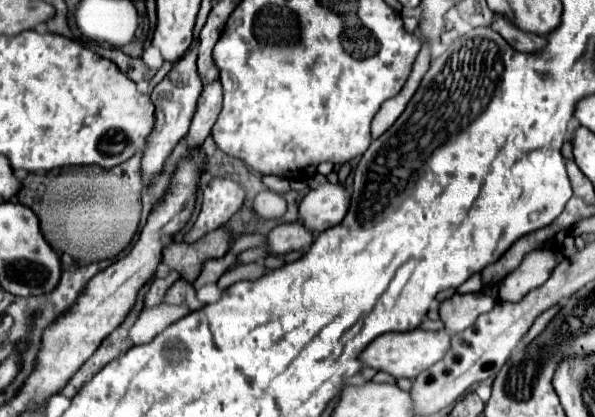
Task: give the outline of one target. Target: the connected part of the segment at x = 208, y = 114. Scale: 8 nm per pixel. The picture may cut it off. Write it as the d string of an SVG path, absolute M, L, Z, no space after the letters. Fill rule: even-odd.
M216 80L212 84L206 84L200 98L198 98L198 106L196 106L192 124L190 124L188 134L184 138L188 144L188 150L202 146L202 142L210 134L220 110L222 110L222 86Z

